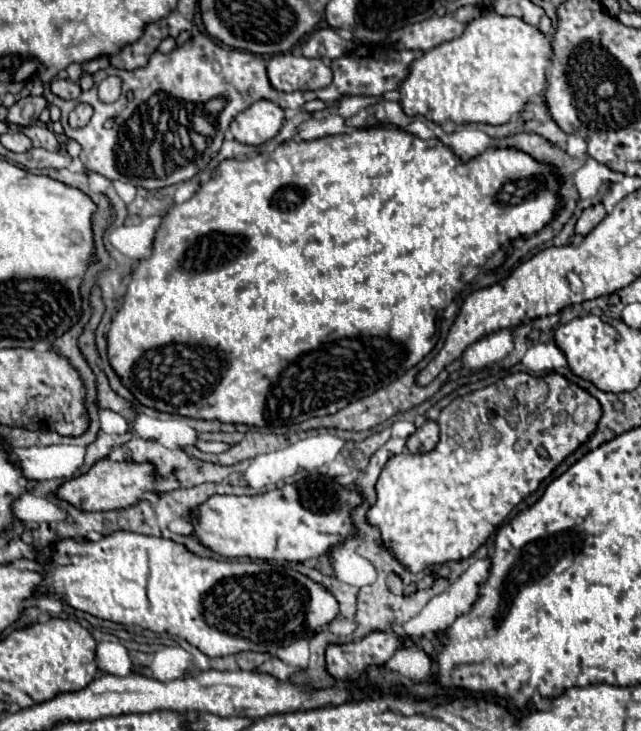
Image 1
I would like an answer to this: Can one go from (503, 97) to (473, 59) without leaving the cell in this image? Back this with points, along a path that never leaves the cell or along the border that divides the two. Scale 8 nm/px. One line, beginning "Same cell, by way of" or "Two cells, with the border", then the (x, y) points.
Same cell, by way of (501, 97), (484, 73)

